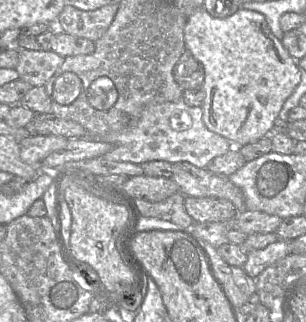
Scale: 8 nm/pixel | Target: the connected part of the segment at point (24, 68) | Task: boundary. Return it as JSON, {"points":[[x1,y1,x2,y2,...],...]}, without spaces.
{"points":[[17,48,19,78,32,86,44,86,64,62,65,57,53,52]]}

